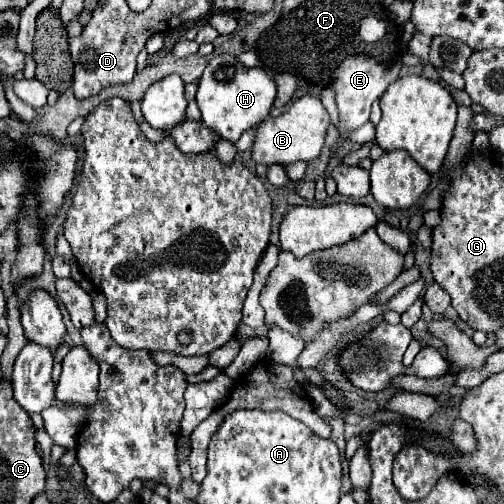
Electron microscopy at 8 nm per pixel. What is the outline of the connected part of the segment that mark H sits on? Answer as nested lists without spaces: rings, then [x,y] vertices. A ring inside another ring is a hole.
[[[220,54],[214,56],[200,82],[196,92],[196,102],[202,114],[202,124],[228,142],[236,142],[240,134],[248,128],[254,128],[260,120],[270,114],[272,102],[276,96],[276,84],[272,76],[262,68],[244,68],[236,56]]]

